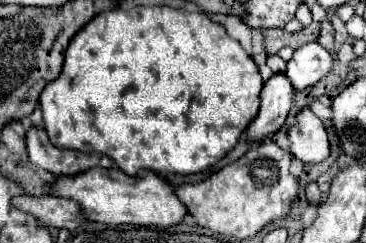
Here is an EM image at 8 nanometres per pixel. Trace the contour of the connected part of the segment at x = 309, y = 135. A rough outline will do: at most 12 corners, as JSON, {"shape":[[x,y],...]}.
{"shape":[[304,108],[288,130],[290,152],[302,162],[330,156],[324,122]]}

